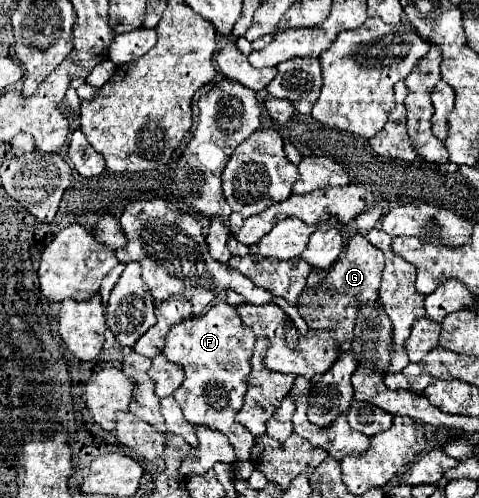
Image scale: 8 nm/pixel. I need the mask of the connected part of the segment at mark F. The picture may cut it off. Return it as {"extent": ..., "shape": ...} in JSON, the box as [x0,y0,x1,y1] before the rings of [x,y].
{"extent":[163,303,255,459],"shape":[[[215,303],[207,313],[175,325],[171,333],[167,333],[163,349],[163,355],[169,361],[185,369],[185,381],[173,393],[183,409],[185,419],[191,425],[207,425],[221,431],[231,441],[237,459],[249,459],[251,445],[255,443],[255,437],[249,433],[249,429],[235,419],[247,391],[253,345],[255,337],[251,329],[241,325],[235,309],[229,303]]]}

